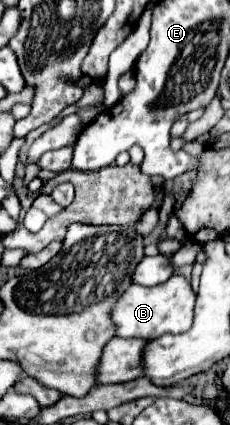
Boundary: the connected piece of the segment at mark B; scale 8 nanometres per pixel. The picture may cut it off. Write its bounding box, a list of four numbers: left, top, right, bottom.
[111,274,195,340]

